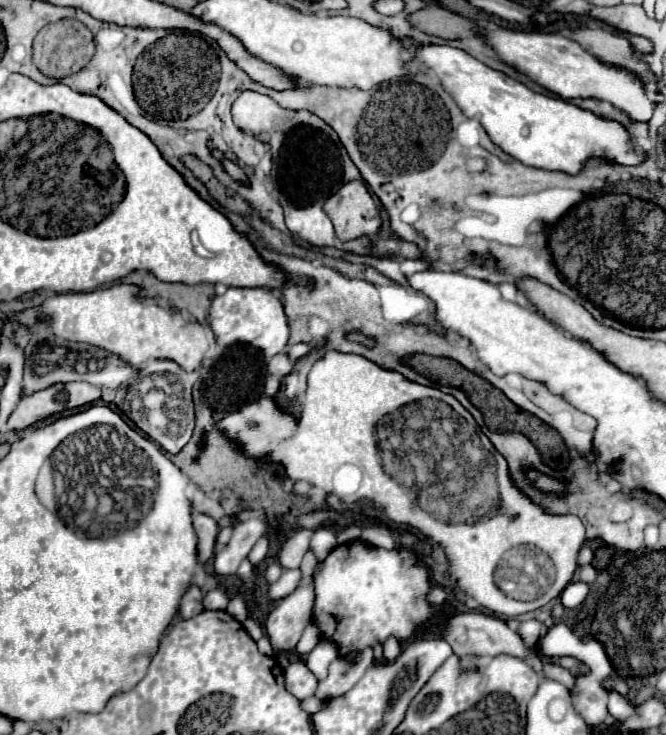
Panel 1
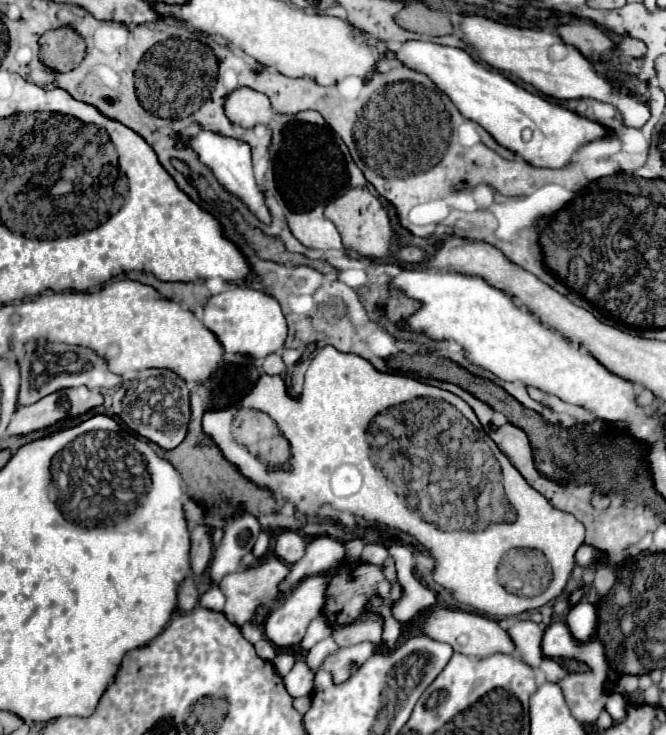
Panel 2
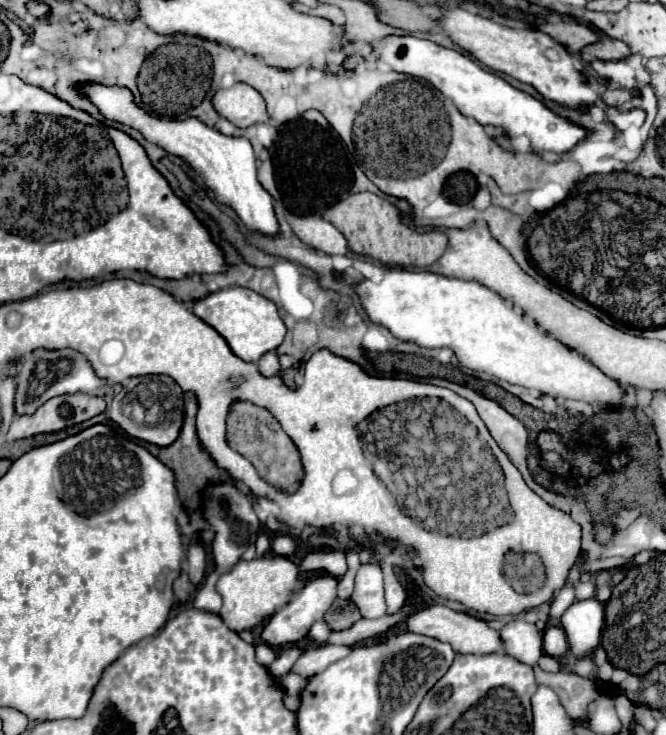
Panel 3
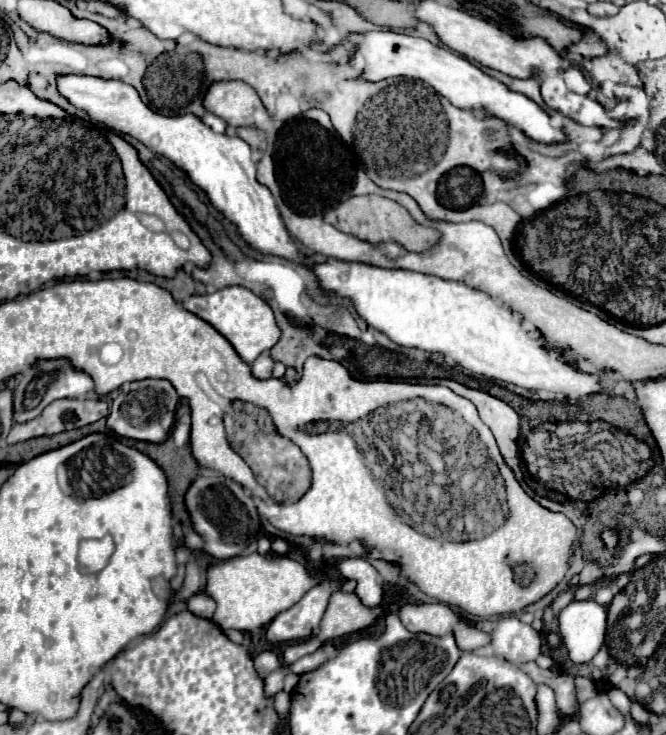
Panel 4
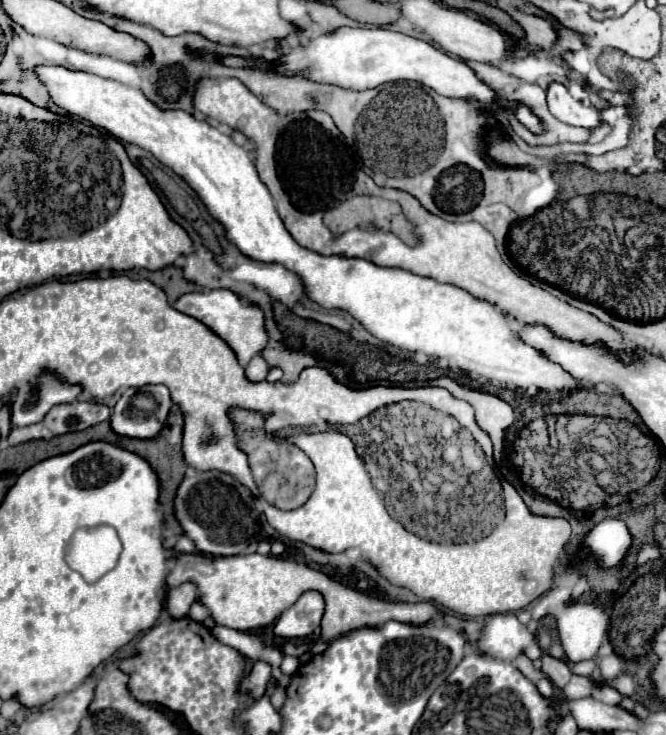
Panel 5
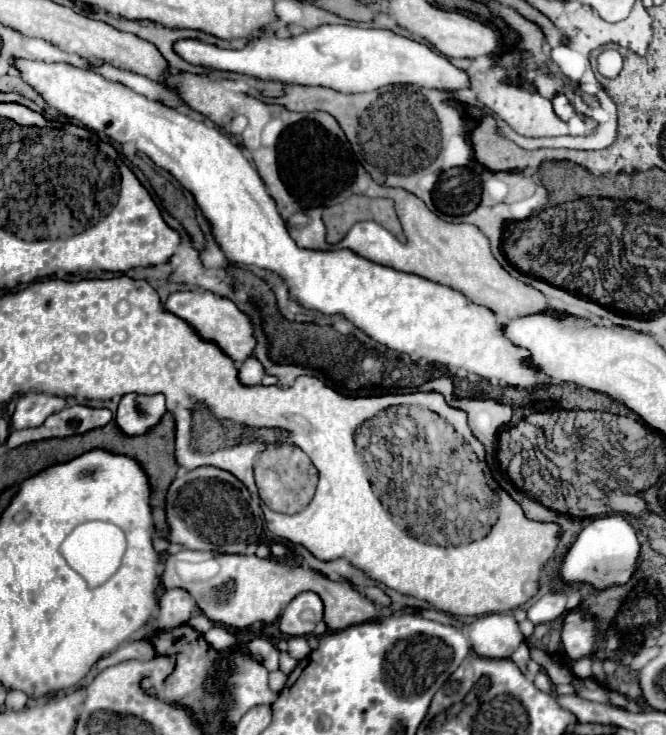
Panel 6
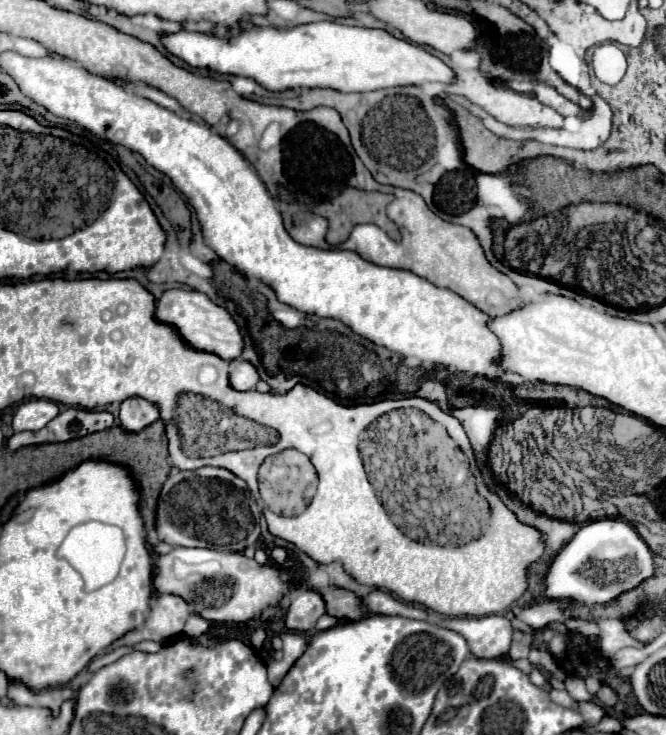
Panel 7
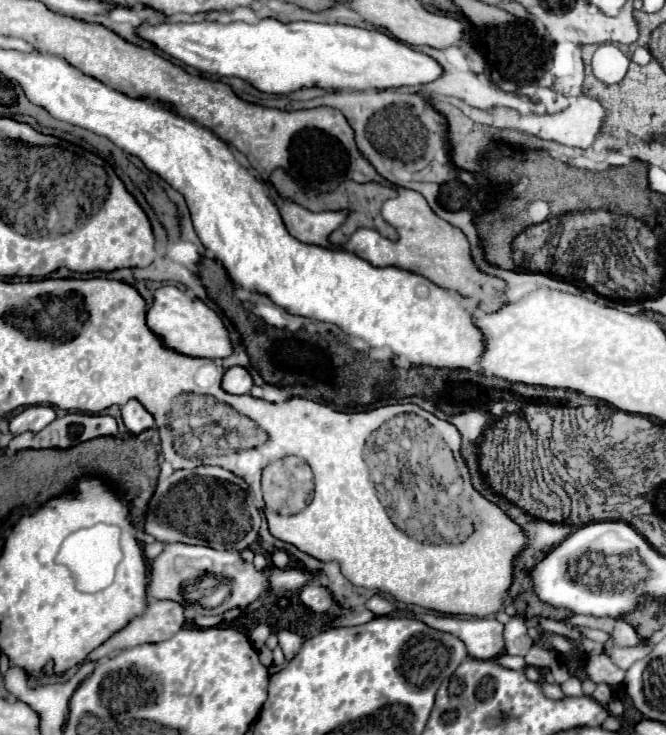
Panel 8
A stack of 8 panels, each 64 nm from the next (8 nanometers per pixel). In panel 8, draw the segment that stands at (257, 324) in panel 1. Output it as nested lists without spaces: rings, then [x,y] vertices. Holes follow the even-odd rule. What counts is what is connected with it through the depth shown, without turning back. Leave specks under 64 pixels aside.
[[[162,286],[154,292],[152,306],[146,312],[146,324],[166,348],[192,358],[226,358],[232,354],[232,340],[224,328],[220,316],[210,310],[204,302],[188,298],[176,286]]]

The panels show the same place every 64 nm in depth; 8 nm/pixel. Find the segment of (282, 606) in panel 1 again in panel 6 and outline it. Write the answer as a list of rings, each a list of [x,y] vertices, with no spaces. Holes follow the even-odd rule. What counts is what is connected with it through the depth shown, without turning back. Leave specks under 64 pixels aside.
[[[300,592],[284,610],[280,630],[286,636],[306,636],[322,620],[322,600],[316,592]]]

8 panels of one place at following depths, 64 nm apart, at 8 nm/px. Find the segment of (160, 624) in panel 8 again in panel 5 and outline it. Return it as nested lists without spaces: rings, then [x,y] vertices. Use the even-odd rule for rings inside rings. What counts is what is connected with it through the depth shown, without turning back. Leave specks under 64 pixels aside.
[[[186,582],[182,586],[170,588],[166,592],[166,602],[164,608],[172,618],[176,616],[188,616],[190,606],[196,602],[196,586],[192,582]]]

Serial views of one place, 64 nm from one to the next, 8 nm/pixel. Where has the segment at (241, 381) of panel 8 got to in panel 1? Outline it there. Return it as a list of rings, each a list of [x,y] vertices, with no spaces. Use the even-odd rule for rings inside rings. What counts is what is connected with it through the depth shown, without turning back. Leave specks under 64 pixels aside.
[[[276,354],[274,358],[270,358],[270,360],[268,360],[266,368],[268,368],[268,372],[270,372],[270,374],[288,376],[288,374],[292,372],[292,362],[288,360],[288,356],[286,356],[286,354]]]

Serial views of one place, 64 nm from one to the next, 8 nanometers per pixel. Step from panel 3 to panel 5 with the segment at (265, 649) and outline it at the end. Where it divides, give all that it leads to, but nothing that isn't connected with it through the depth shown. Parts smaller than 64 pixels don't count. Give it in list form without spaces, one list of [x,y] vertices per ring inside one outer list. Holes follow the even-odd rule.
[[[254,662],[250,674],[246,676],[246,686],[244,686],[242,692],[244,692],[252,702],[258,702],[258,700],[266,694],[268,676],[270,676],[270,666],[268,666],[266,662]]]

